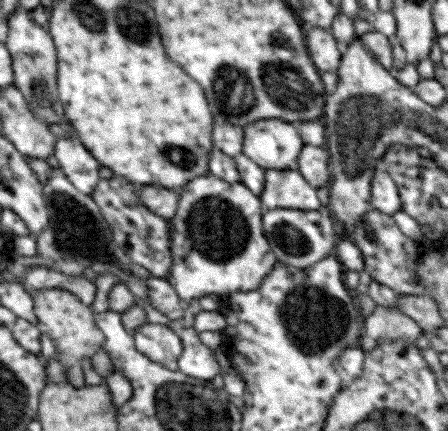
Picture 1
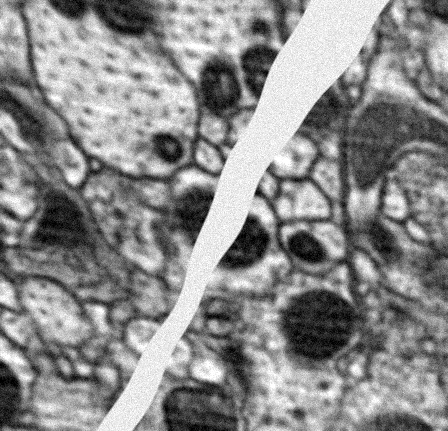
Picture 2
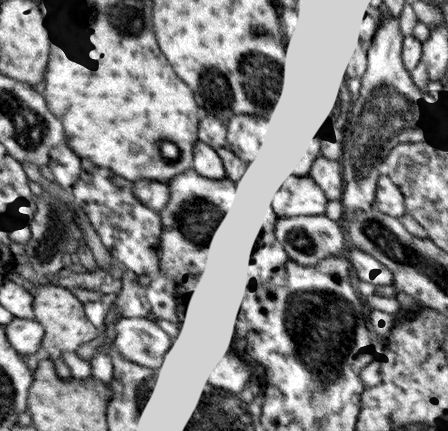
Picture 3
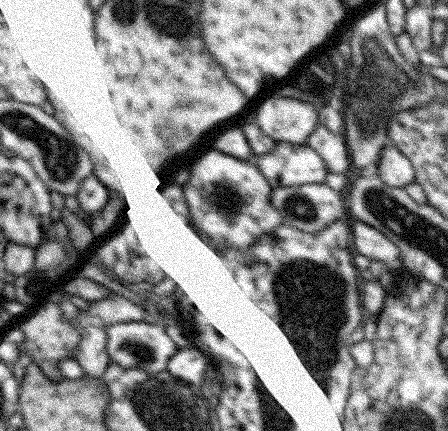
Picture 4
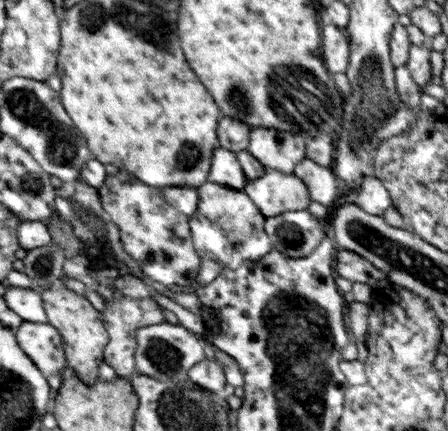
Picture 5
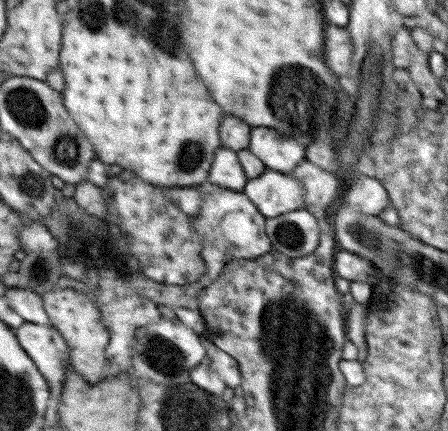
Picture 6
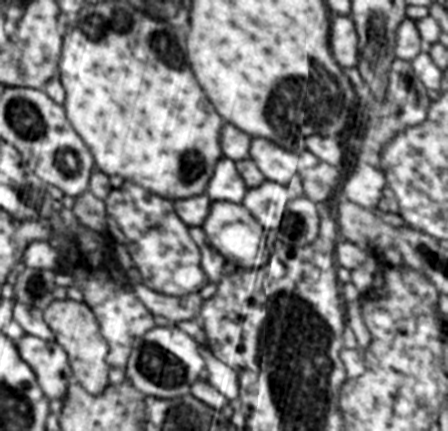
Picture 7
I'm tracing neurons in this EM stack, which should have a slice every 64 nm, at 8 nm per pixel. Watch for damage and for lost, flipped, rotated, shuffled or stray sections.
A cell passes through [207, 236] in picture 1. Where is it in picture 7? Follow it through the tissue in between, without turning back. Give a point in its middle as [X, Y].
[231, 231]

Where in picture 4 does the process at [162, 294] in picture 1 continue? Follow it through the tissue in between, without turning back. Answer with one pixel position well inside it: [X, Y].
[91, 354]

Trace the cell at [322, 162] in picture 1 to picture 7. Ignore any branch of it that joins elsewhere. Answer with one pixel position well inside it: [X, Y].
[318, 179]

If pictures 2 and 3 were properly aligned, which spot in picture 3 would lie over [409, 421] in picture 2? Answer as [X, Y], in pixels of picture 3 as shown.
[421, 424]

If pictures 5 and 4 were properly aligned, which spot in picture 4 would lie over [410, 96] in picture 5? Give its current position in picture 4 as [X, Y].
[415, 68]

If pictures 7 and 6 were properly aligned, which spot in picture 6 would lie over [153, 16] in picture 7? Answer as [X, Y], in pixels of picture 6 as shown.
[154, 5]

